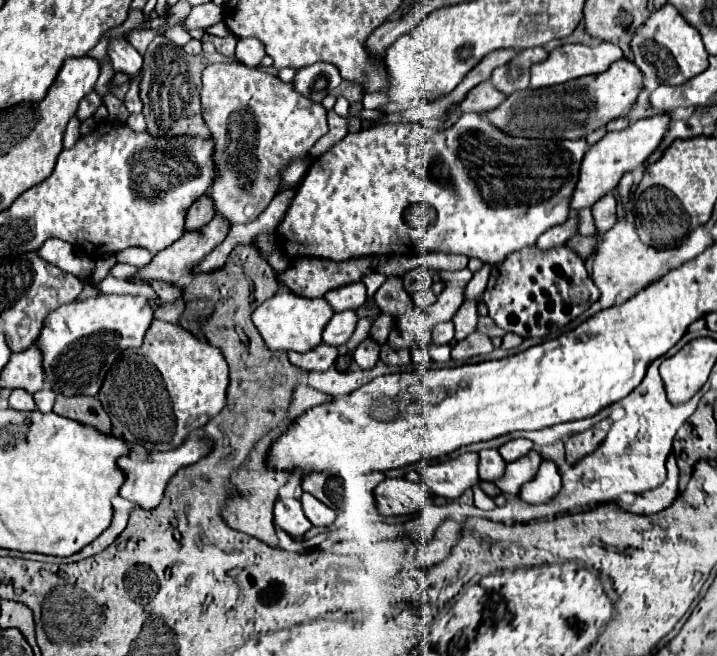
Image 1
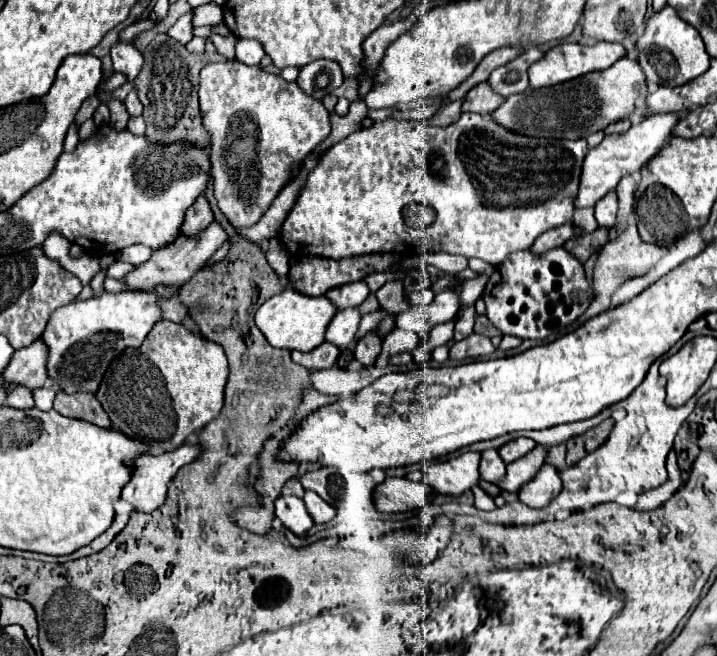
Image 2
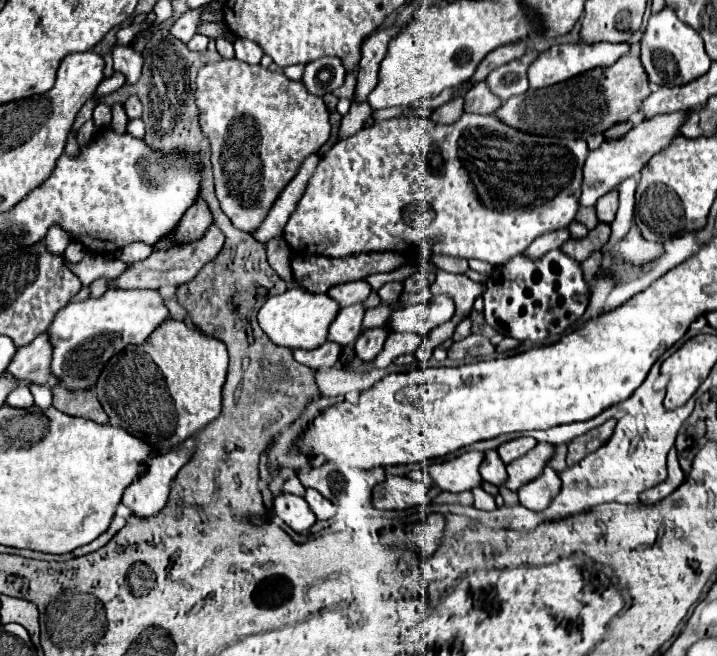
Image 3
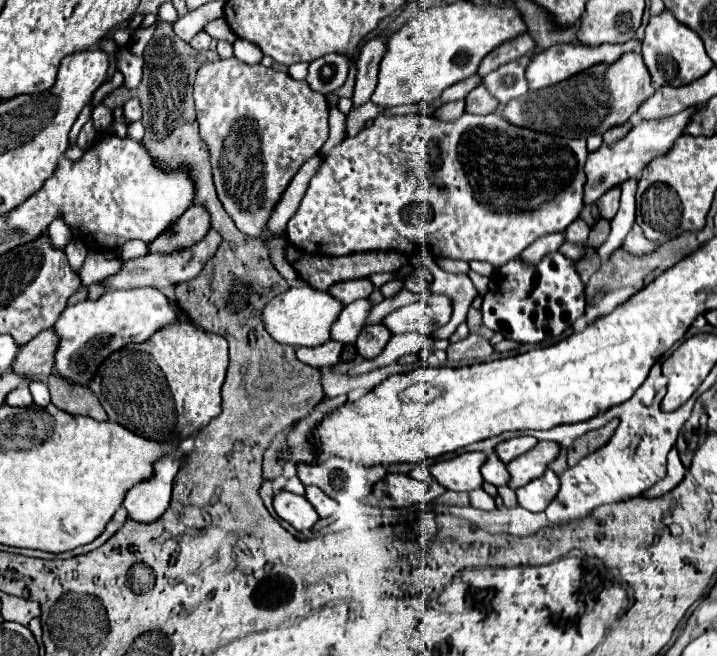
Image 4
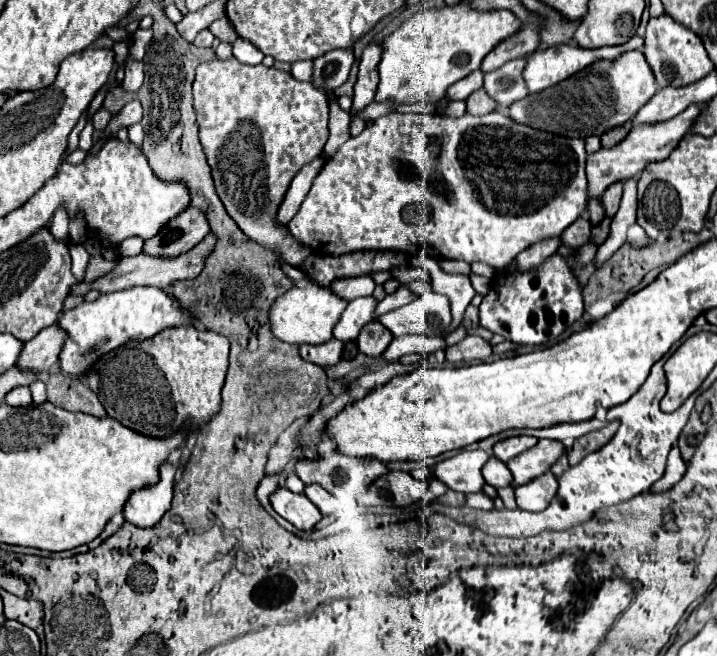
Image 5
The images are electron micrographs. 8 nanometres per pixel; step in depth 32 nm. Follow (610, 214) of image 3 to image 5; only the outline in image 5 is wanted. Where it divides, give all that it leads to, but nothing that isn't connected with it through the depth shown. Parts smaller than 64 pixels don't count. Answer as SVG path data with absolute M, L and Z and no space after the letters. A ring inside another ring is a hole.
M624 182L620 184L612 184L612 188L608 188L608 192L604 192L602 196L602 206L606 210L608 216L614 216L618 206L620 206L620 198L622 198L622 188L624 188Z

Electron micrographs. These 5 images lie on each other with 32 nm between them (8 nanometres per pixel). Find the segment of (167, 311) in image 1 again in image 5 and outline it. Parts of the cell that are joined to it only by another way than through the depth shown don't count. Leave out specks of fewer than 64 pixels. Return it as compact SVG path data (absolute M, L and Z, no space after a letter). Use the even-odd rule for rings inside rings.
M208 234L200 244L196 244L192 250L188 250L186 254L182 254L178 258L152 258L152 256L144 256L144 254L138 254L138 256L120 256L120 258L116 258L116 268L112 272L106 272L104 276L98 276L92 282L74 284L70 288L70 296L86 296L90 290L106 294L106 292L126 290L126 288L132 288L132 286L156 286L156 288L160 288L172 296L172 282L194 278L202 270L204 258L212 250L214 242L216 242L214 236Z

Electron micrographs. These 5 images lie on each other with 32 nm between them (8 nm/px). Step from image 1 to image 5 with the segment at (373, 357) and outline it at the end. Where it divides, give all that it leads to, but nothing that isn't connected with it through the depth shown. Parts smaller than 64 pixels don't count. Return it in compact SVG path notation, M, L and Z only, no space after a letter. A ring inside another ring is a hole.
M378 320L368 322L358 336L358 348L368 356L380 356L390 346L390 342L392 342L392 334Z

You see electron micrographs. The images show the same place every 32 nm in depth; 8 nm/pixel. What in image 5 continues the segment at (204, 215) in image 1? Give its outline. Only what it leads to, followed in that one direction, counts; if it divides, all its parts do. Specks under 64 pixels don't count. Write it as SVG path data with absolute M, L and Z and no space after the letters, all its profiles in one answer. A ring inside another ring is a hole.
M186 208L170 220L152 240L144 242L146 256L180 256L196 246L210 232L204 212L196 208Z

